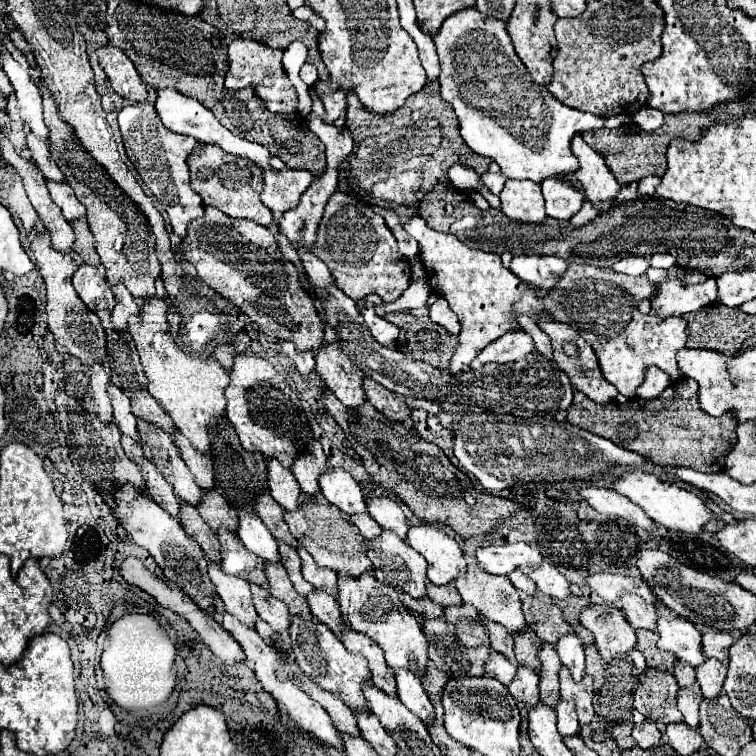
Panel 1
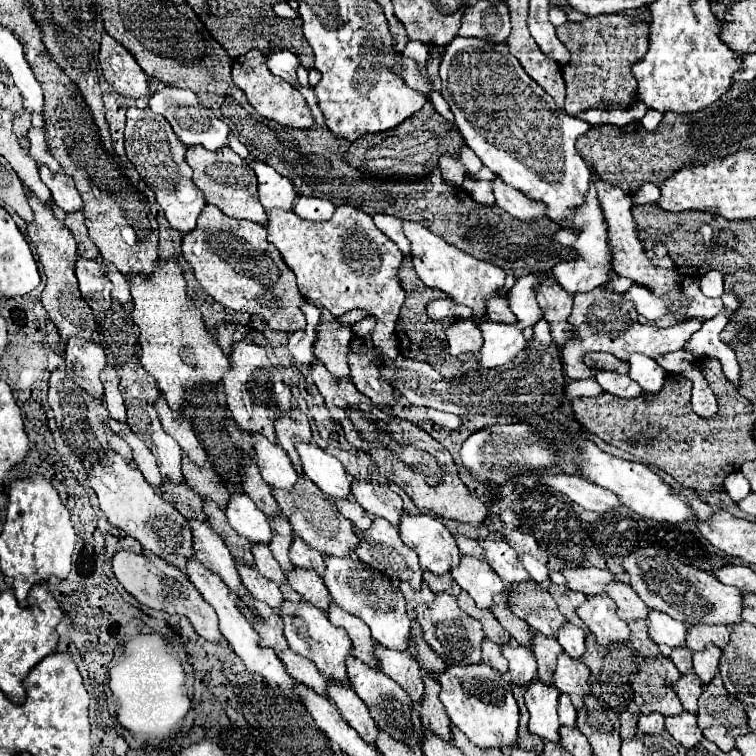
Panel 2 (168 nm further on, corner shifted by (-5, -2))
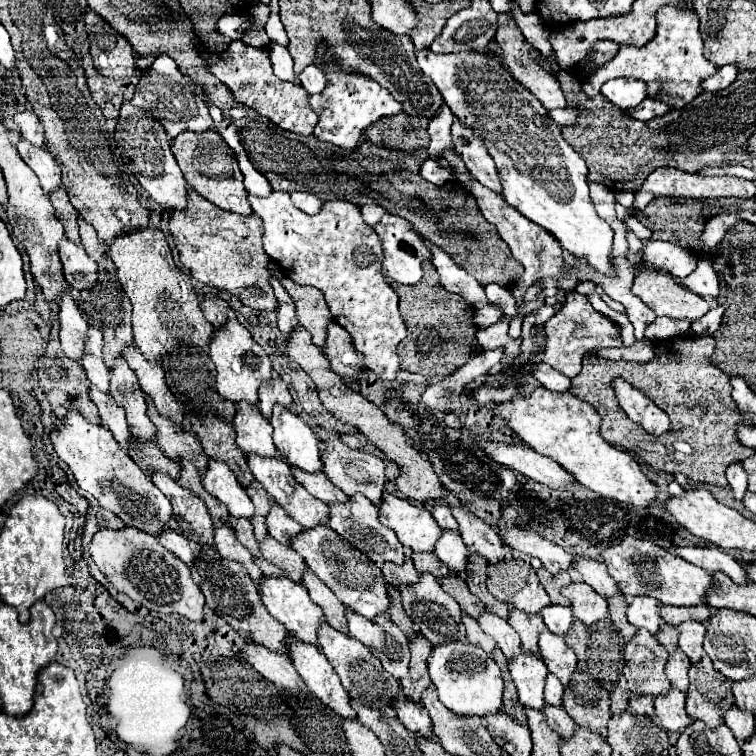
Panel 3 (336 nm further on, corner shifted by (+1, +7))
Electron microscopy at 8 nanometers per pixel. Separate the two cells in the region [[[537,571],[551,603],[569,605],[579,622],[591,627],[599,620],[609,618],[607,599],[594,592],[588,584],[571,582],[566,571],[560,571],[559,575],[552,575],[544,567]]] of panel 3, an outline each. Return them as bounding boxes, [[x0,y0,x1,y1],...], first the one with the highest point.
[[538,567,570,605],[561,581,609,627]]

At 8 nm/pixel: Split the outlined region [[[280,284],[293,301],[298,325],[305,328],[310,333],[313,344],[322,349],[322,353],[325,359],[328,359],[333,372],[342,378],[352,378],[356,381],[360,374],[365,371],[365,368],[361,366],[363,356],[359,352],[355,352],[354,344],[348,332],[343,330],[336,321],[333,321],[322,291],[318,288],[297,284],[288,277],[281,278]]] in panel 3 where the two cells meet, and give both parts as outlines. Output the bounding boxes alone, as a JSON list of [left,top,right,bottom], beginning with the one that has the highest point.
[[280,277,333,349],[322,321,365,381]]

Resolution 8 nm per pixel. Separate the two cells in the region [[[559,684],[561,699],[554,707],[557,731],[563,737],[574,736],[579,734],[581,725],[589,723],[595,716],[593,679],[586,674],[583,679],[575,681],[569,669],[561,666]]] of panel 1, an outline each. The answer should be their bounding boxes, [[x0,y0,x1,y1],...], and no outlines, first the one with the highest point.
[[559,666,595,726],[554,699,579,736]]

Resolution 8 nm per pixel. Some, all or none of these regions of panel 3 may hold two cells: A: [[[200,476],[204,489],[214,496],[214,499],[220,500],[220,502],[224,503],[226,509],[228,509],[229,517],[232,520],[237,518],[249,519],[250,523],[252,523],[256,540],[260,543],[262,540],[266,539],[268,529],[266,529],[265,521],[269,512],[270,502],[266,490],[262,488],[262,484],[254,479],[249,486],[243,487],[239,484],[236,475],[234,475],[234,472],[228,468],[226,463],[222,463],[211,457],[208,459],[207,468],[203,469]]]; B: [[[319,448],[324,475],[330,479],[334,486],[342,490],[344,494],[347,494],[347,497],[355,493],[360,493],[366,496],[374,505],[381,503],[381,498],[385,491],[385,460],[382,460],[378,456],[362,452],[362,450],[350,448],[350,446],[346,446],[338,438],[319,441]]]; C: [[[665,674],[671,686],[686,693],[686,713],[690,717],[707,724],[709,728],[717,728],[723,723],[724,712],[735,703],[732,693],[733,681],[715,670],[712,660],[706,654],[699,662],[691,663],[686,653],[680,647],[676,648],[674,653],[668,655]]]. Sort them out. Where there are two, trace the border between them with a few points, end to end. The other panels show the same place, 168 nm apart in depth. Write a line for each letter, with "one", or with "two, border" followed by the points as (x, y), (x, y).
A: two, border (245, 487), (245, 494), (254, 506), (253, 514), (249, 519)
B: one
C: two, border (691, 663), (687, 669), (688, 685), (685, 690), (686, 692)

